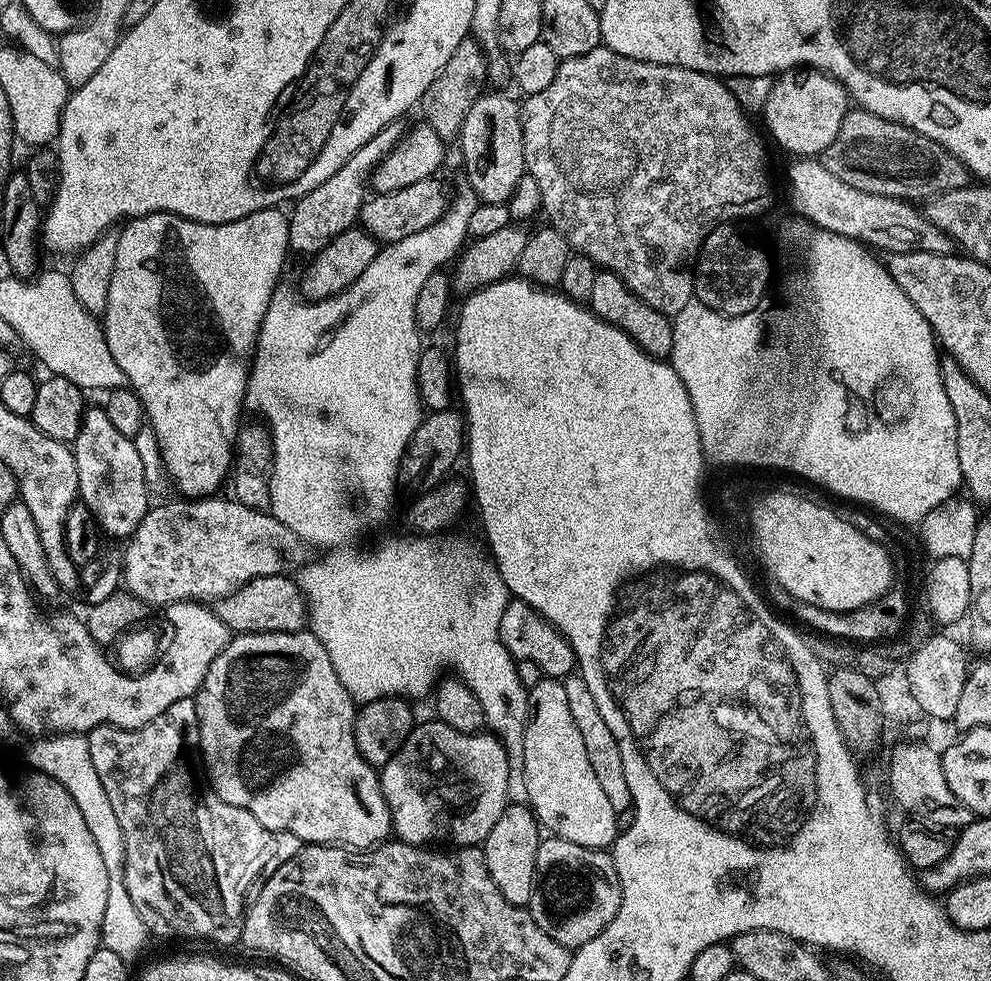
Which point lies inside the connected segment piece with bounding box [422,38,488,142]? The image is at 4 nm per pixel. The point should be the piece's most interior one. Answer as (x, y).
(448, 99)

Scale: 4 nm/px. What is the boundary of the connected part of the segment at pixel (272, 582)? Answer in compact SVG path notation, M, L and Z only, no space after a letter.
M288 574L254 578L236 592L215 601L214 611L227 626L229 633L302 632L308 624L308 601L300 593L300 585Z

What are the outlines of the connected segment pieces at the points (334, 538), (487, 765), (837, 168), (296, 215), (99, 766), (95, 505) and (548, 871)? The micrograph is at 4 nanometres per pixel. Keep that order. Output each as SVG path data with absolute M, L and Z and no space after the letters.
M470 190L458 191L451 197L447 212L440 220L434 222L418 233L410 234L401 241L385 243L380 253L362 270L360 275L345 292L339 292L325 300L310 300L305 302L295 291L292 292L284 286L277 287L272 296L270 306L264 315L264 321L260 327L260 333L256 336L256 347L252 353L250 367L248 370L248 389L244 395L244 403L247 411L257 412L265 416L266 427L272 433L272 453L274 454L274 466L272 467L272 485L270 486L270 498L272 499L270 511L298 538L302 538L305 544L348 544L355 536L376 528L392 512L392 503L396 500L396 488L398 489L398 477L400 474L400 459L408 449L410 438L414 430L418 430L420 421L426 415L426 409L420 402L418 394L418 358L422 351L422 333L420 325L416 323L416 307L418 306L418 294L422 286L426 286L426 278L434 274L444 266L444 263L455 261L459 257L466 241L469 239L468 223L470 216L474 213L478 201L476 195Z
M435 718L429 720L429 724L417 723L413 727L411 734L406 738L404 745L394 754L394 758L390 758L390 762L379 769L382 794L386 798L388 808L392 811L393 833L404 843L417 846L424 846L432 842L428 840L449 840L449 845L452 846L483 845L484 839L490 834L490 830L494 830L494 822L498 822L502 810L507 808L510 803L508 798L508 755L504 749L504 743L496 739L495 735L489 734L484 730L479 732L459 732L450 726L446 726L441 720Z
M859 106L842 118L834 142L822 153L822 162L834 178L842 178L842 182L858 190L879 196L897 196L909 202L927 202L933 196L967 188L970 184L968 169L950 154L950 150L912 128L878 118L878 114L870 114Z
M403 123L388 124L366 146L354 150L350 158L322 186L314 186L306 195L300 197L291 205L292 212L288 216L288 246L293 253L305 252L305 257L311 258L316 253L322 251L338 234L342 234L347 228L353 227L360 219L360 208L366 199L366 189L370 184L372 171L376 169L382 161L384 155L405 135L406 128Z
M195 699L174 702L174 706L162 710L154 722L146 722L146 726L137 728L115 728L113 724L103 724L86 733L88 745L90 746L90 759L94 761L94 770L98 770L98 779L101 780L106 795L110 798L110 806L114 815L118 817L118 826L122 826L122 842L126 846L126 862L124 863L124 881L126 890L130 893L130 899L146 922L149 933L156 936L189 936L192 940L213 940L216 944L232 944L240 940L244 929L244 915L248 912L248 906L255 900L256 895L262 890L262 886L298 850L302 842L294 834L282 830L270 830L250 814L250 810L242 810L238 806L230 806L216 791L212 789L211 783L206 779L202 771L202 757L200 754L200 731L198 730L198 710Z
M89 407L82 418L78 438L74 441L74 451L80 487L78 496L96 519L99 531L105 537L132 536L150 507L150 485L142 470L142 458L138 458L135 439L120 433L110 423L110 418L106 418L103 407Z
M555 838L541 839L530 911L534 922L554 942L569 950L581 948L590 938L606 930L619 909L620 879L607 851Z

